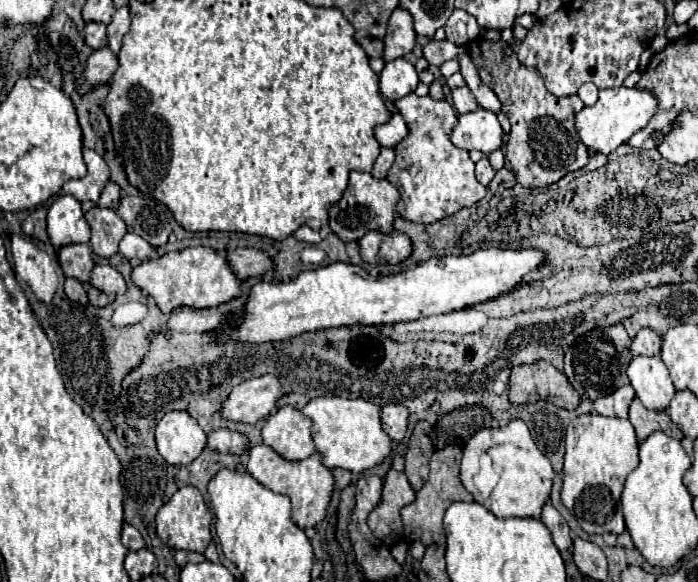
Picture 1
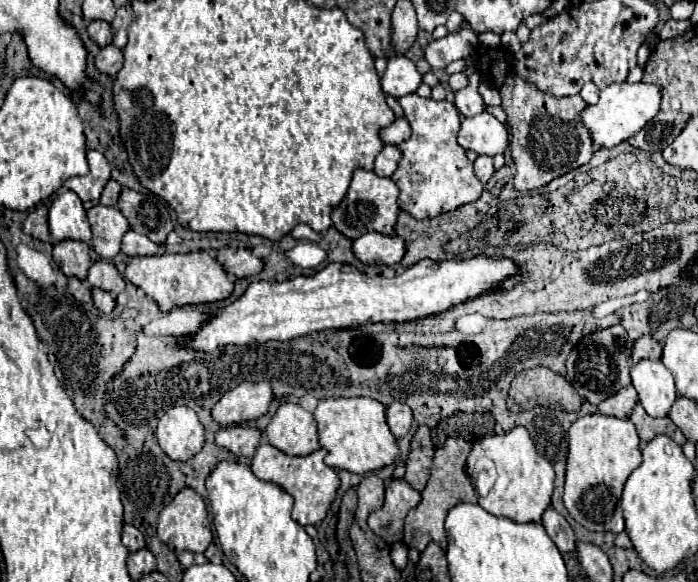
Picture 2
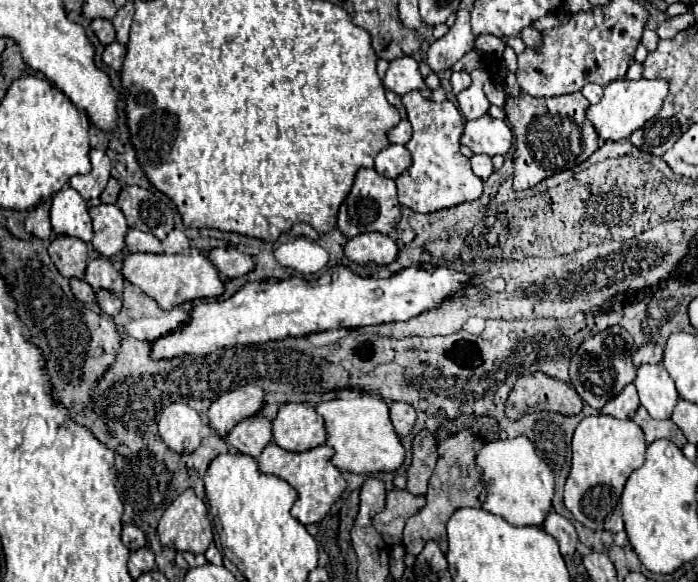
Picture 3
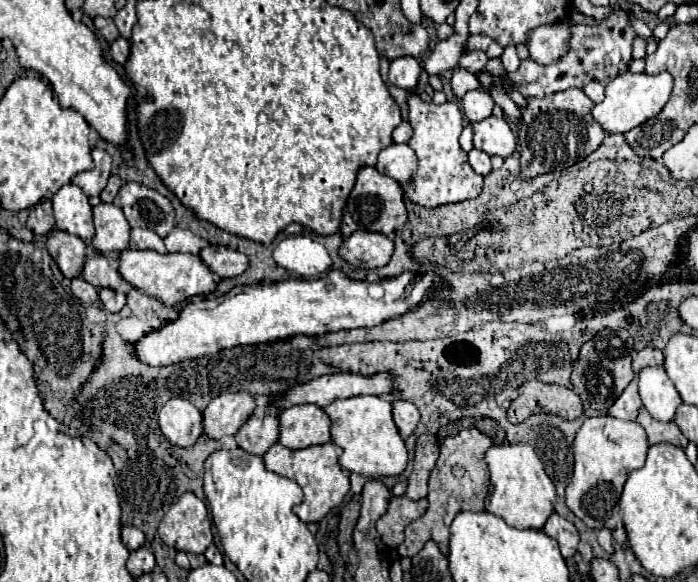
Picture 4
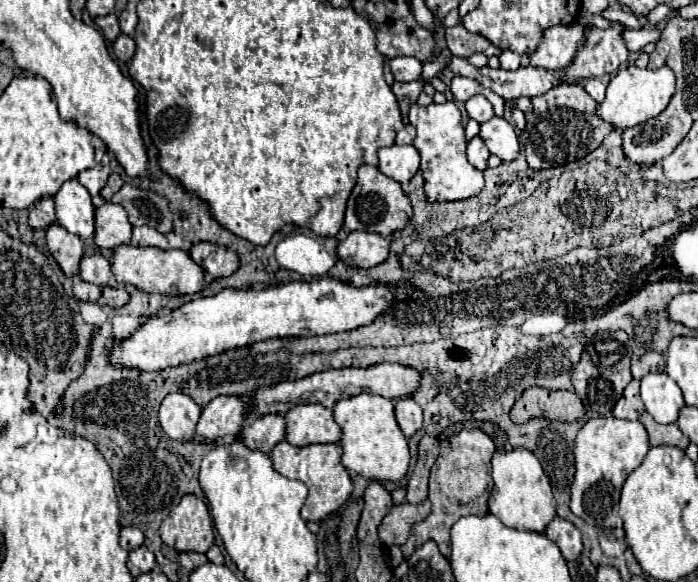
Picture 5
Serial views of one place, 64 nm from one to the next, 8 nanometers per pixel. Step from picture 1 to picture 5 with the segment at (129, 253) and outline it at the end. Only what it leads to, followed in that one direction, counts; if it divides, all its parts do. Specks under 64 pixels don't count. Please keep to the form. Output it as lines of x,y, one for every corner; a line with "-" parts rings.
140,226
140,228
132,230
132,246
156,246
162,250
170,248
168,238
148,226

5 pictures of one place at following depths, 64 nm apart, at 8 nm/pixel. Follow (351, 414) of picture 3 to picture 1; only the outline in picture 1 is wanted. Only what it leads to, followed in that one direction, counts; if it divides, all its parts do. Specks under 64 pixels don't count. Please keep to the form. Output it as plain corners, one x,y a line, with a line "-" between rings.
340,396
316,398
308,402
302,412
312,418
312,436
316,450
322,454
322,464
328,468
344,468
350,472
364,472
384,462
392,452
392,438
384,432
380,422
380,406
364,398
346,400

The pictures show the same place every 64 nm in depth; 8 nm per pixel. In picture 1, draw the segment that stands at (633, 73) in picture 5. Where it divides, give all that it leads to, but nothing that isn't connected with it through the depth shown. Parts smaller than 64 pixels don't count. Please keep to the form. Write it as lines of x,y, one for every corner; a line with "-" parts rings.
626,86
606,88
606,90
600,90
598,102
594,106
584,106
576,114
576,128
578,128
580,140
592,152
602,152
608,156
620,144
624,144
632,134
642,130
650,122
650,118
656,114
656,108
658,108
658,100
650,90
626,88

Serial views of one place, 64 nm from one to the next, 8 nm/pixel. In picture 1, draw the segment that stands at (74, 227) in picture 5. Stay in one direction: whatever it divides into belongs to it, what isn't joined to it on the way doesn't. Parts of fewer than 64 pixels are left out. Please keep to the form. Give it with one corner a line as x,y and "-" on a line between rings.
60,194
48,210
48,236
54,248
90,240
90,226
80,202
70,194

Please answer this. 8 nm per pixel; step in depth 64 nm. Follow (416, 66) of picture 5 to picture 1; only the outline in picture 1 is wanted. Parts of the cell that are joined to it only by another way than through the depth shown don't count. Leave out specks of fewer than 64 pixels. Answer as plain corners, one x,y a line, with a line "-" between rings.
396,58
386,62
382,74
380,74
380,92
388,100
396,102
410,92
416,90
420,78
416,68
406,58

